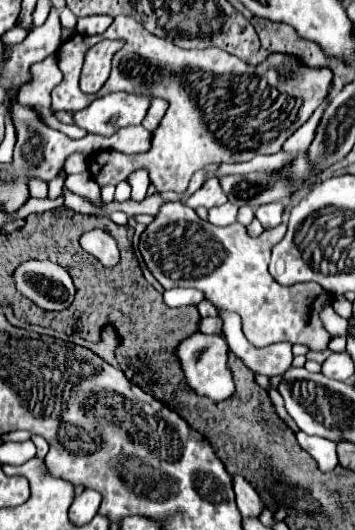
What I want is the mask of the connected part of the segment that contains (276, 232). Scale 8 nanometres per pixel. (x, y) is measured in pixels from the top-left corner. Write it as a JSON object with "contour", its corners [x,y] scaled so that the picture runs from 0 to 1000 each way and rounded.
{"contour":[[[465,379],[437,413],[397,440],[392,474],[414,508],[459,545],[549,542],[572,549],[577,564],[617,587],[662,587],[679,598],[696,643],[718,655],[808,643],[910,666],[932,632],[910,621],[899,587],[932,568],[932,557],[893,534],[831,534],[808,542],[763,523],[752,511],[763,466],[797,447],[803,421],[741,436],[730,447],[707,447],[673,421],[611,428],[561,413],[561,406],[510,379]]]}

